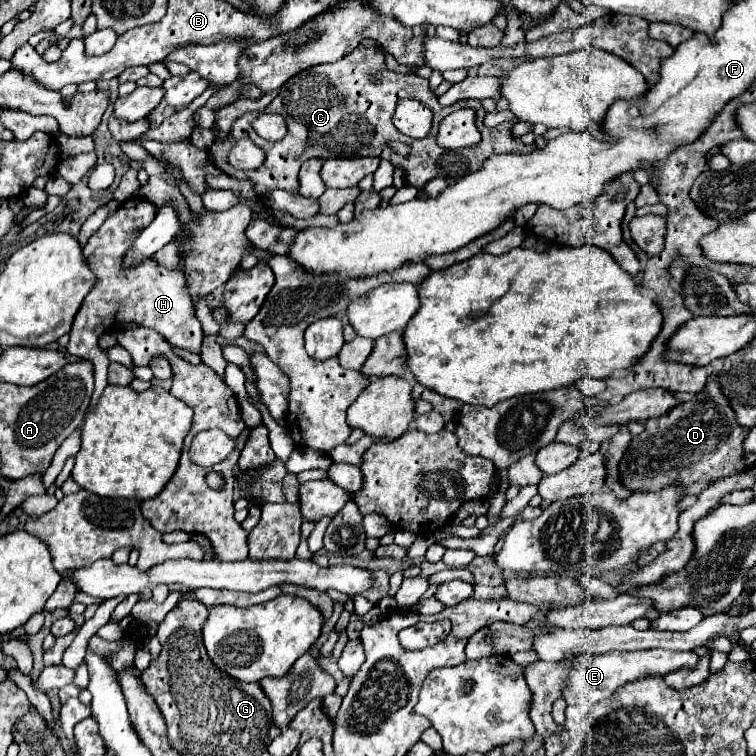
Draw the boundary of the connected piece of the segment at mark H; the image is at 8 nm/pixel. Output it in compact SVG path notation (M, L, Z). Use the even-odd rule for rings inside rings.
M130 198L122 202L122 206L106 218L100 230L86 242L84 258L96 272L96 286L84 298L80 312L76 314L74 326L70 330L70 342L66 350L71 355L92 362L94 367L94 394L90 400L88 412L92 412L100 400L100 396L108 385L109 359L104 350L98 346L98 338L104 332L118 330L118 326L138 324L144 328L152 328L160 332L170 344L190 350L194 354L202 352L202 328L196 318L192 298L188 298L188 290L184 290L184 274L180 270L168 270L160 266L154 258L144 258L140 266L132 266L132 270L120 270L120 258L124 258L124 250L132 246L138 234L150 226L156 214L156 206L142 198Z

